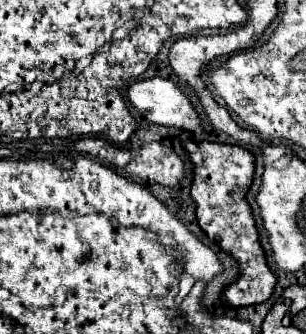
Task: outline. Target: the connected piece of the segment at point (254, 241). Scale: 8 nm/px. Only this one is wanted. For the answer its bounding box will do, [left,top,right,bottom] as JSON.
[186,143,276,307]

